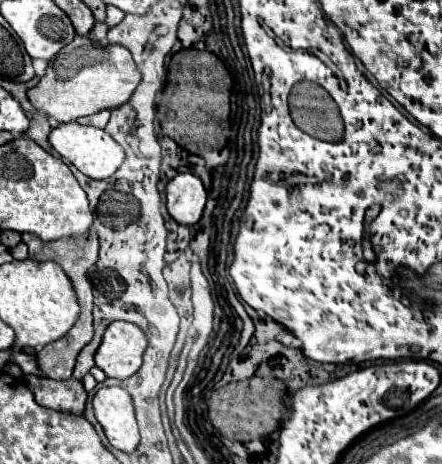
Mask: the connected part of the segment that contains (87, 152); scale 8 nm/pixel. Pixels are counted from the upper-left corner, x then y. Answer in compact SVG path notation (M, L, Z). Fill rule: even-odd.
M76 121L62 123L56 129L52 129L48 141L64 159L72 161L72 165L84 175L88 175L90 179L106 179L118 169L118 165L122 165L122 157L124 157L122 147L106 131L90 125L80 125Z

